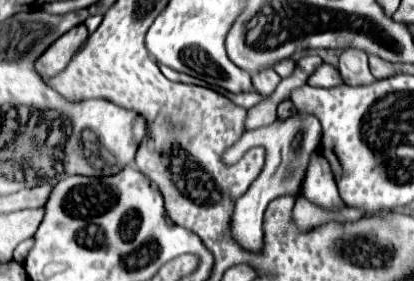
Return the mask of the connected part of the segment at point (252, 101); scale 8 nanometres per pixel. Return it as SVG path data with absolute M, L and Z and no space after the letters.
M251 90L251 92L245 92L245 94L231 94L231 100L241 108L251 108L251 106L259 104L263 100L263 96Z

